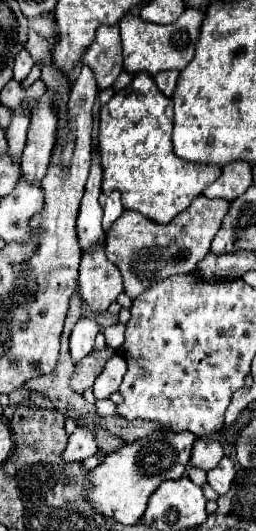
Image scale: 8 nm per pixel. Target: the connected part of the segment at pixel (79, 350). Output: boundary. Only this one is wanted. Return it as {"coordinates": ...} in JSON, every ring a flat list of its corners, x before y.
{"coordinates":[[80,319,72,333,70,333,70,355,74,363,80,363,86,355,94,351,94,339,96,333,100,331,98,323,94,319]]}

